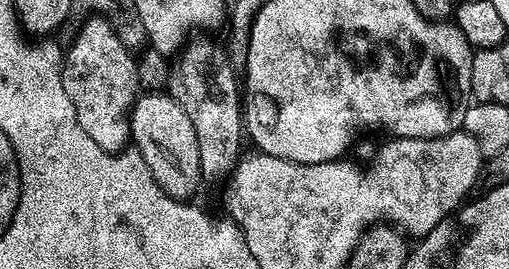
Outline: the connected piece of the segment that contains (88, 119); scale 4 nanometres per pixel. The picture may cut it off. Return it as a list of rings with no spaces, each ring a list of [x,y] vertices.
[[[87,18],[79,28],[71,49],[63,58],[63,85],[69,102],[73,102],[75,122],[101,146],[101,150],[116,154],[124,151],[131,140],[131,105],[140,95],[139,68],[132,49],[117,38],[114,26],[106,18]]]

